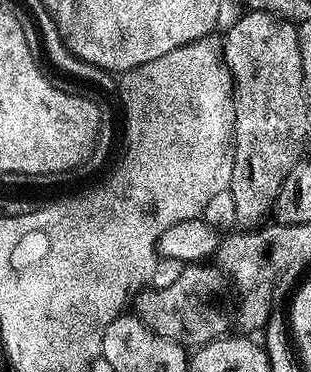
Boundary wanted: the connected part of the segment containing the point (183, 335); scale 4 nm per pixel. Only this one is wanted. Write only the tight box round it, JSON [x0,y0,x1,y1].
[133,262,229,346]

